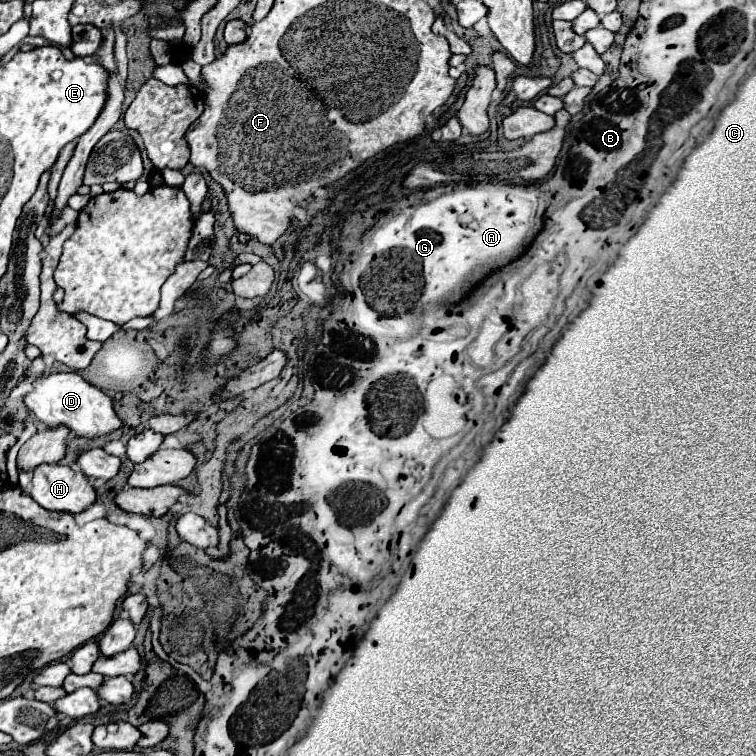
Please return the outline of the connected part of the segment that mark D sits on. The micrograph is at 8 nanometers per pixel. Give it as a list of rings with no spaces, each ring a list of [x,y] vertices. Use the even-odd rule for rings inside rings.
[[[76,372],[38,376],[34,380],[32,392],[28,392],[24,396],[24,404],[28,406],[28,410],[34,412],[34,416],[38,420],[48,422],[50,426],[66,424],[76,436],[84,436],[84,438],[104,436],[104,434],[110,434],[122,426],[120,418],[116,416],[116,412],[112,408],[112,398],[108,394],[104,394],[100,388],[86,382]]]

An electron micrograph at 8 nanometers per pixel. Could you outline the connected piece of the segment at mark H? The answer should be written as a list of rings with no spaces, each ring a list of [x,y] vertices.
[[[40,464],[32,472],[32,494],[44,510],[82,512],[94,504],[96,490],[80,470],[64,464]]]

